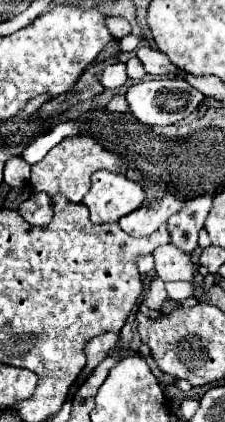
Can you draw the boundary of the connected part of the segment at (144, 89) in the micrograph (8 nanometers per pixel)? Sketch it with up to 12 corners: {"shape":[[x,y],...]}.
{"shape":[[183,79],[131,85],[131,113],[145,125],[171,125],[205,99]]}

